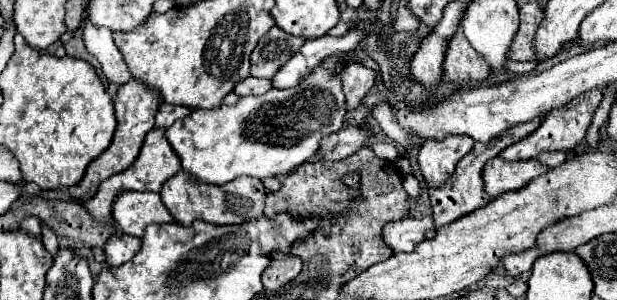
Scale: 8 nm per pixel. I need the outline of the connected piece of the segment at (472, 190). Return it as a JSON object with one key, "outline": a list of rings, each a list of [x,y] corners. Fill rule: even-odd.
{"outline":[[[541,119],[529,121],[529,123],[521,123],[521,125],[515,125],[515,127],[507,129],[501,137],[493,139],[493,141],[487,143],[487,145],[475,143],[473,149],[457,163],[457,169],[455,169],[453,177],[451,177],[441,189],[437,189],[437,191],[435,191],[435,189],[429,189],[429,199],[431,199],[433,215],[441,215],[441,217],[437,219],[437,221],[439,221],[439,229],[441,229],[443,225],[453,223],[453,221],[455,221],[455,215],[457,215],[457,219],[459,219],[459,217],[463,217],[463,215],[467,215],[467,213],[471,213],[471,211],[475,211],[475,209],[479,209],[479,207],[485,207],[485,205],[489,203],[491,197],[483,191],[483,181],[481,181],[483,165],[485,165],[489,159],[497,157],[505,147],[509,147],[509,145],[525,139],[525,137],[527,137],[529,133],[533,133],[539,125],[541,125]]]}

